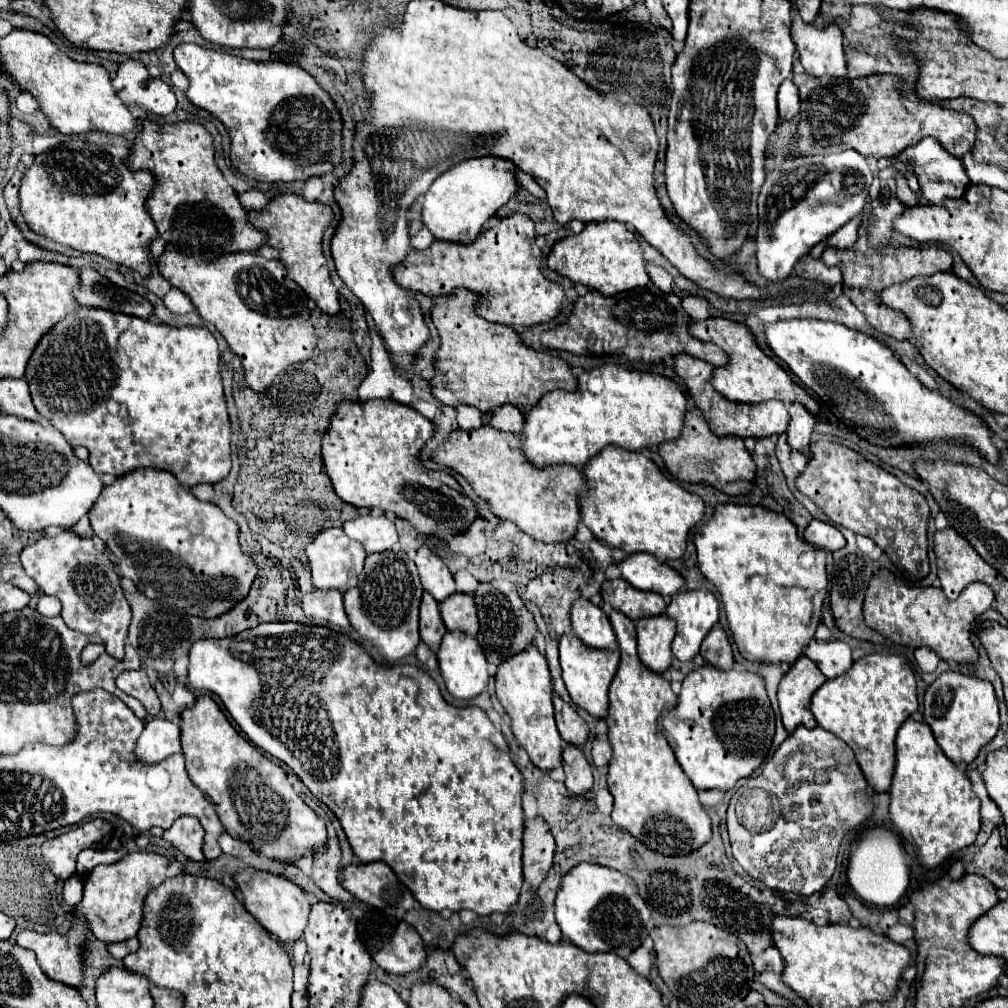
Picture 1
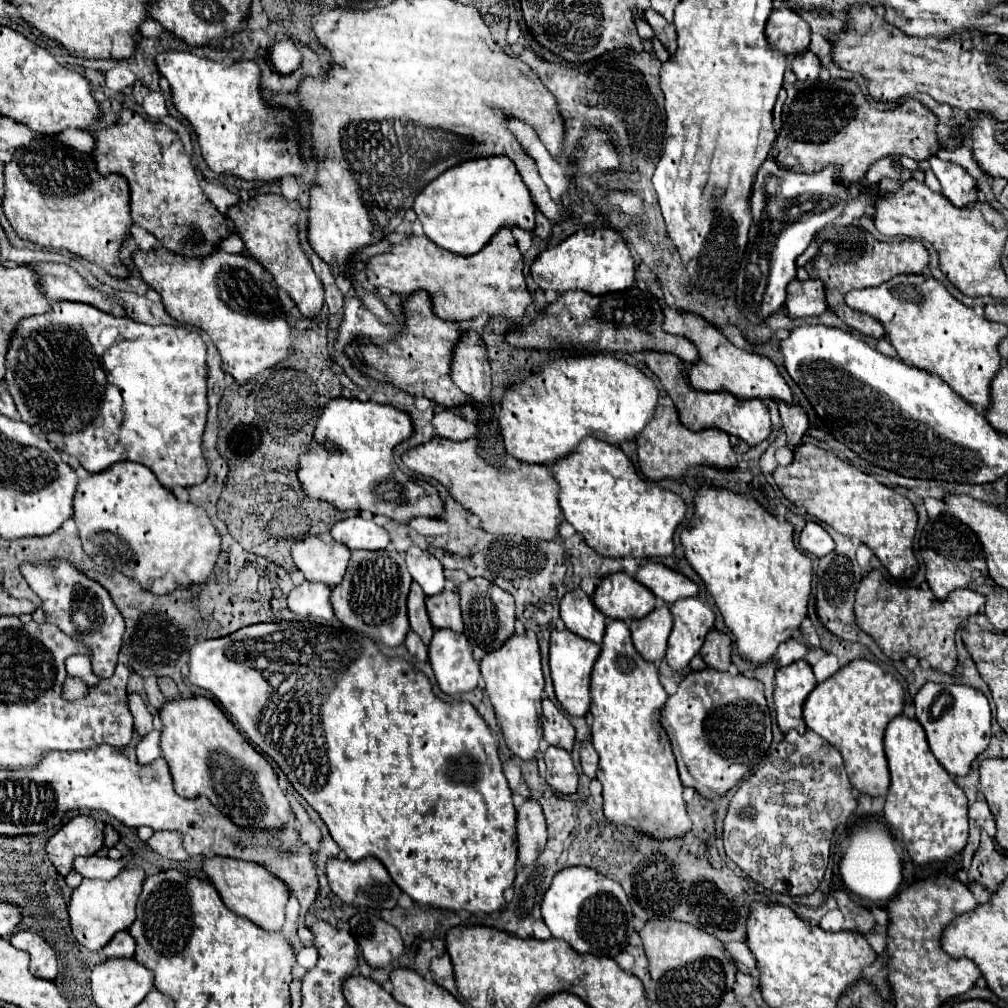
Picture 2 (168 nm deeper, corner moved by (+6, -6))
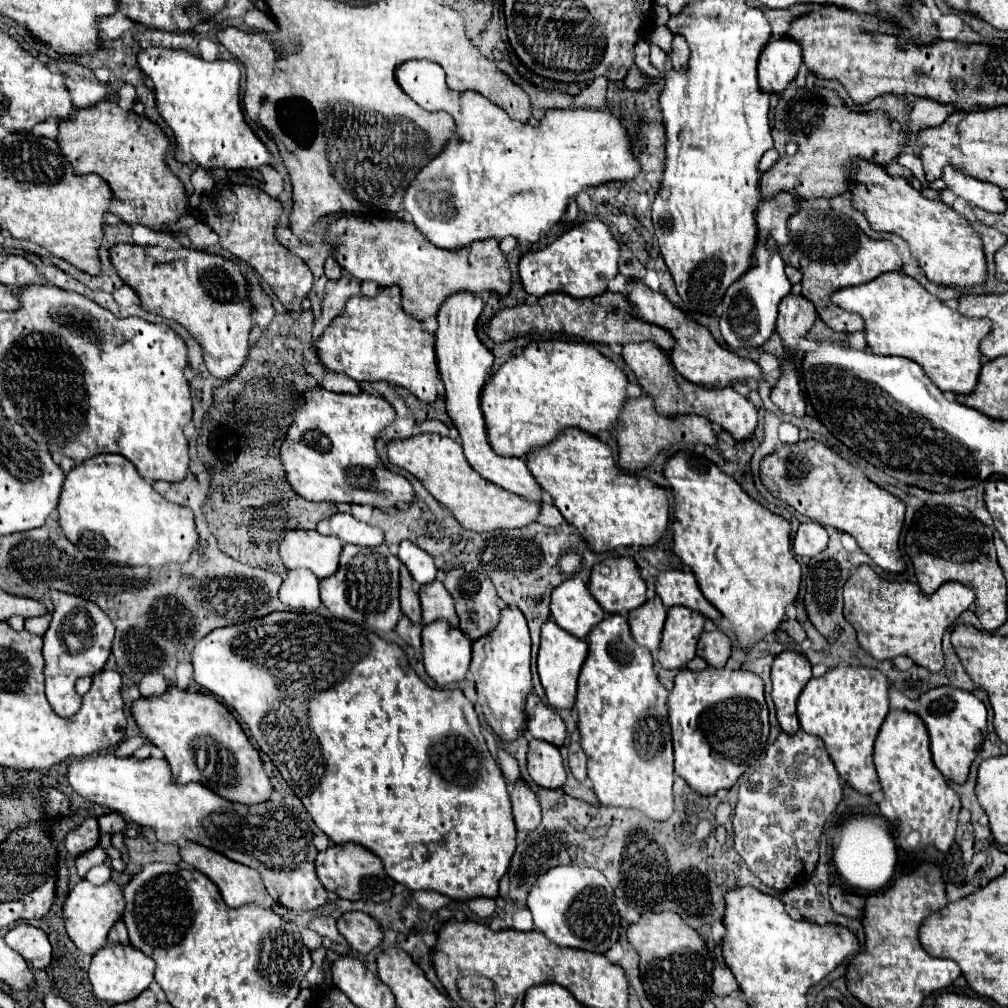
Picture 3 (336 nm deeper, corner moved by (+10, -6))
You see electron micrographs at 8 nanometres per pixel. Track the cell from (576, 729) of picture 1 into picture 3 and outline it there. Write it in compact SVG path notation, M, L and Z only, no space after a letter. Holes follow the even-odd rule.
M536 694L528 696L526 702L526 730L536 740L544 740L560 748L566 740L566 724L558 716L556 710L552 710L548 704L544 704Z

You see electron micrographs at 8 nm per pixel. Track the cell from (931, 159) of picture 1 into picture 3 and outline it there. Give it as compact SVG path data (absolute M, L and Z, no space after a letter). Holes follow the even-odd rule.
M946 166L942 172L942 180L952 192L956 192L956 196L960 196L966 202L974 202L974 206L978 208L984 208L990 212L1002 212L1006 206L1004 198L1000 196L1000 190L994 184L974 180L972 176L966 176L956 168Z

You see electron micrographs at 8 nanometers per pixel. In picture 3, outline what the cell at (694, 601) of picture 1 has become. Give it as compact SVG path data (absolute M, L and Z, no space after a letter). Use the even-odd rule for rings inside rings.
M672 606L662 632L658 662L664 668L682 668L696 656L696 642L704 632L706 618L686 606Z

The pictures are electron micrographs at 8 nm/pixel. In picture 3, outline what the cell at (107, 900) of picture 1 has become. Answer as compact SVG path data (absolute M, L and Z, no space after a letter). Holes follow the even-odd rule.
M82 878L68 894L66 902L64 902L64 924L66 924L66 932L72 938L72 942L76 944L78 950L82 950L84 954L96 954L108 938L110 928L122 918L124 914L124 906L126 900L122 896L122 886L114 880L108 880L106 884L92 884L86 878Z

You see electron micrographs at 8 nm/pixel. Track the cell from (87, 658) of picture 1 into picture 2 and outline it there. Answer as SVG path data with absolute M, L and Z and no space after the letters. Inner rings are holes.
M74 654L74 656L66 658L66 670L68 670L70 676L82 678L90 688L100 682L98 676L94 676L94 672L90 668L90 660L86 656L82 656L82 654Z

